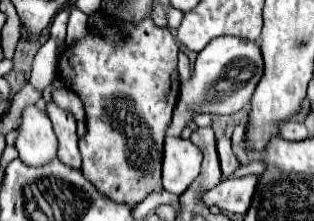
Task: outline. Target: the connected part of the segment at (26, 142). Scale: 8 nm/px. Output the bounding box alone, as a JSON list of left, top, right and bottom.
[16,105,58,167]

